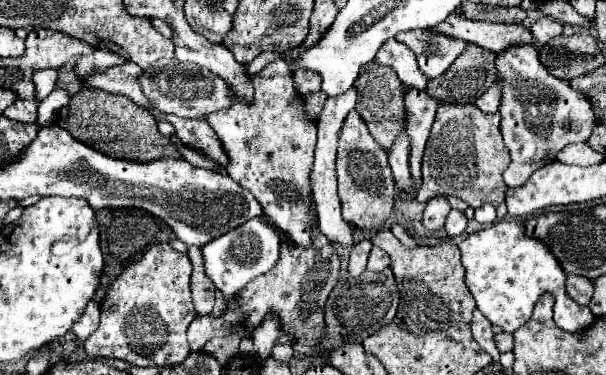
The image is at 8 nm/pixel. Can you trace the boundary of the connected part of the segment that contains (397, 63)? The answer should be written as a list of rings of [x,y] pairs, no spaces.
[[[388,39],[380,47],[380,51],[376,55],[376,63],[392,67],[404,83],[426,91],[428,79],[424,79],[424,75],[420,75],[420,67],[416,67],[416,55],[412,55],[412,51],[406,45],[398,43],[396,39]]]

